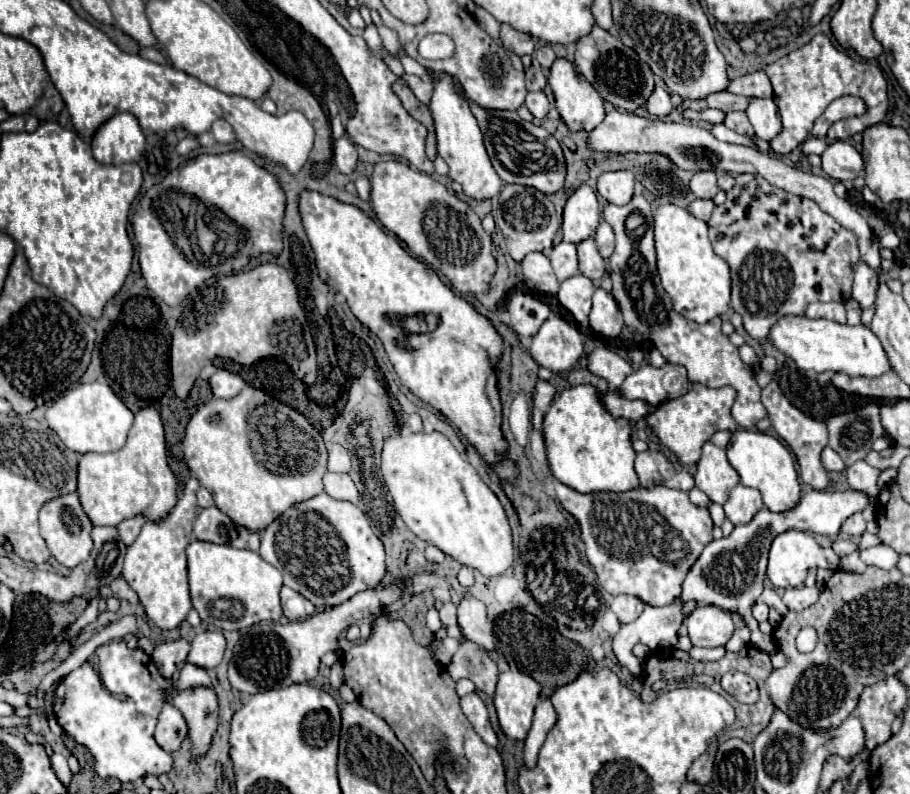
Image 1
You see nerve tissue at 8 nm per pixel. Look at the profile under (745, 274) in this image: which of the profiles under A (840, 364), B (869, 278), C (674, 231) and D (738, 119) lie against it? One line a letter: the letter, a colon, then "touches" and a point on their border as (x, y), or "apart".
A: touches (778, 318)
B: touches (853, 277)
C: touches (724, 259)
D: apart

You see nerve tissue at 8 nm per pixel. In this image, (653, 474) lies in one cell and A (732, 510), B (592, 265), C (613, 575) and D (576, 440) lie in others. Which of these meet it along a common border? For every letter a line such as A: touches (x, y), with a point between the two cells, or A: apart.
A: apart
B: apart
C: touches (666, 485)
D: touches (635, 470)

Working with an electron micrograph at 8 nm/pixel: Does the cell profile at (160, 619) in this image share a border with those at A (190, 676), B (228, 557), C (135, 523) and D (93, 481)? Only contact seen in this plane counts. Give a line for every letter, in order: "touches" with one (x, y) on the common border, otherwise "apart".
A: apart
B: touches (187, 572)
C: touches (138, 534)
D: touches (168, 512)

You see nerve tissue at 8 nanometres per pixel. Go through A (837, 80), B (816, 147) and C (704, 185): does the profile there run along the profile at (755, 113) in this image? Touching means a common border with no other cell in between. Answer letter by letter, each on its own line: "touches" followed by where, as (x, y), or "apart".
A: touches (779, 116)
B: apart
C: apart

